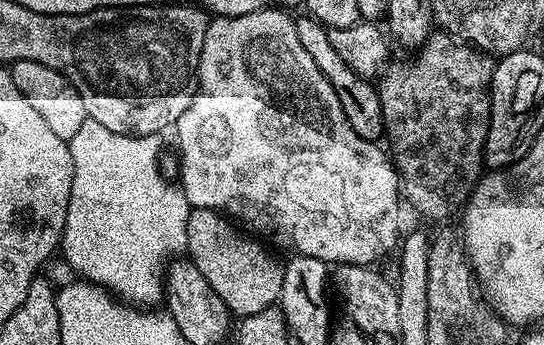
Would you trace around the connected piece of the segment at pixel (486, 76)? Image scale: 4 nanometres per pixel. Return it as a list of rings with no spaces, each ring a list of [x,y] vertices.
[[[443,31],[433,32],[416,55],[416,61],[393,60],[381,72],[380,115],[384,119],[386,141],[392,144],[390,156],[400,175],[403,200],[407,204],[409,201],[422,216],[440,221],[463,206],[485,172],[484,140],[490,127],[494,61],[489,54],[467,43],[457,43]]]

